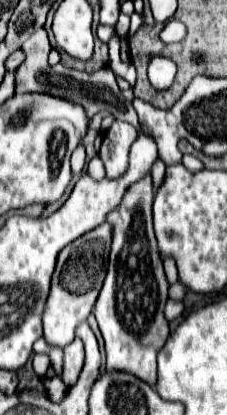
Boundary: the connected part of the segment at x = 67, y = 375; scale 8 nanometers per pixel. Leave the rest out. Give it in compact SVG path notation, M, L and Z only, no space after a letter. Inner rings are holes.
M76 337L70 345L63 348L62 380L68 388L76 385L78 375L82 371L82 363L84 363L84 347L82 341Z

